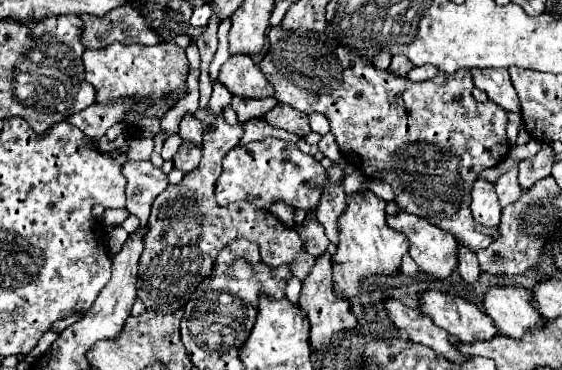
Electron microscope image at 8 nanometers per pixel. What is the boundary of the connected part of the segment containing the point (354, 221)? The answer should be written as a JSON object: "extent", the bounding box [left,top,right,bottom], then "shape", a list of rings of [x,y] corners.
{"extent":[333,190,409,318],"shape":[[[361,190],[355,194],[347,194],[347,208],[339,216],[339,242],[337,254],[333,256],[333,280],[337,284],[339,296],[351,300],[351,308],[357,318],[363,316],[363,306],[357,300],[359,282],[371,274],[395,274],[401,266],[401,256],[407,254],[409,244],[407,238],[387,226],[385,222],[385,200],[377,198],[371,190]]]}

